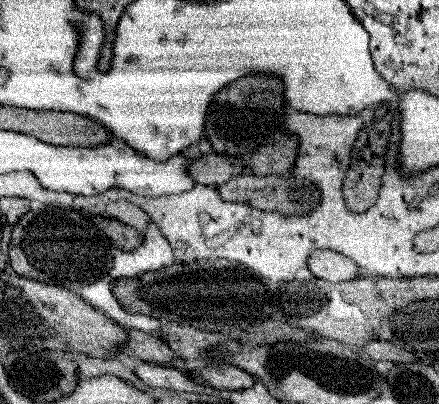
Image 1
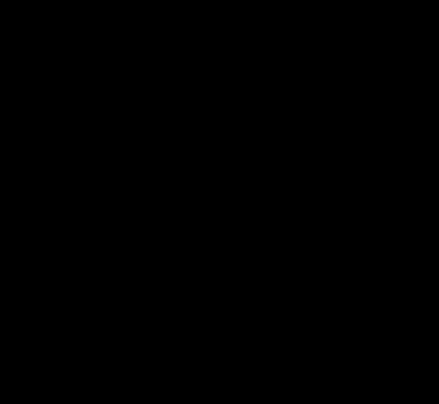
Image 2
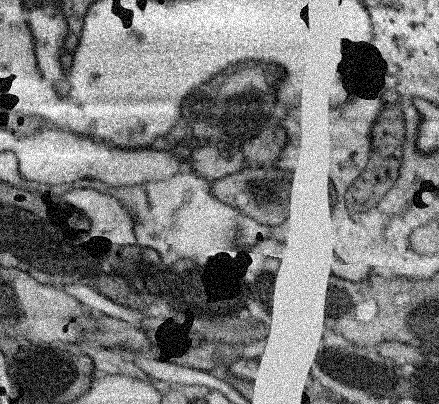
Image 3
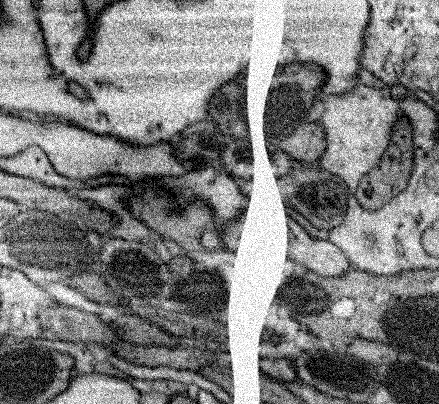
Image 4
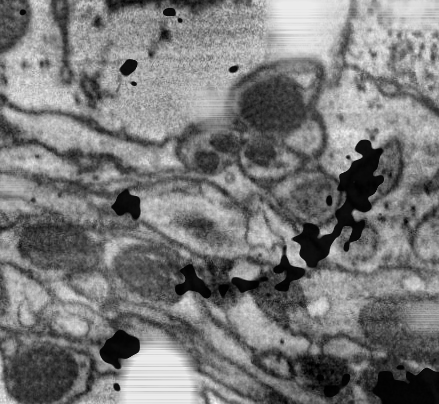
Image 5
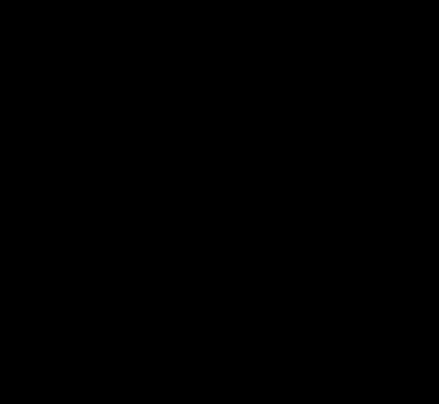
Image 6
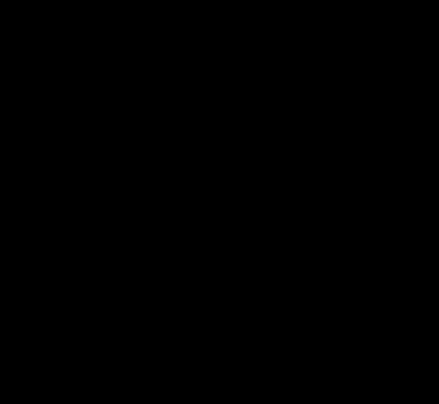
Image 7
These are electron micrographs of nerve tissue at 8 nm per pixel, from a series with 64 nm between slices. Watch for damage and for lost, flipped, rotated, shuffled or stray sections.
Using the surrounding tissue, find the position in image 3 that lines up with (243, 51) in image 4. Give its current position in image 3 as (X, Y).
(230, 51)

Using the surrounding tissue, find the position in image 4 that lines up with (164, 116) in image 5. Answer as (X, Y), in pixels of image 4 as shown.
(151, 115)

